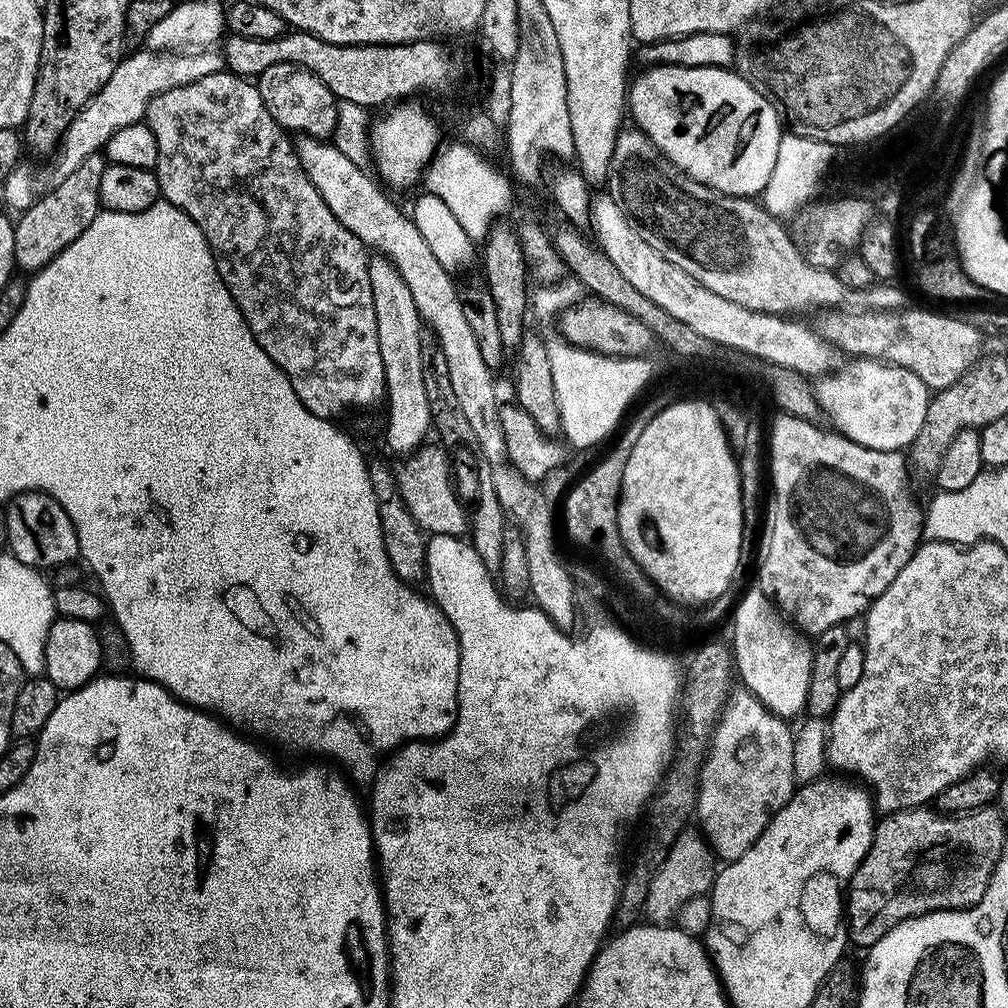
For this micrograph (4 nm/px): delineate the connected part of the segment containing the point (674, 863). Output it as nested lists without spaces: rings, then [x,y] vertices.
[[[691,830],[681,832],[672,847],[664,853],[663,860],[655,865],[652,880],[646,890],[643,911],[643,915],[651,923],[667,925],[688,900],[703,896],[711,889],[714,879],[714,867],[712,868],[714,853],[707,839],[699,831],[696,832]]]

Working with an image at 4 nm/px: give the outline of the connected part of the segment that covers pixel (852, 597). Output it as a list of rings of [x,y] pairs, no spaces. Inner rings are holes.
[[[777,411],[776,417],[772,420],[772,425],[766,428],[766,472],[772,475],[772,497],[767,497],[764,512],[764,533],[760,536],[760,581],[758,587],[764,592],[768,599],[776,605],[777,609],[799,631],[805,634],[819,634],[844,626],[848,620],[859,617],[867,613],[868,607],[873,600],[877,600],[898,578],[898,570],[910,562],[910,558],[916,553],[916,549],[922,543],[924,536],[924,513],[925,509],[916,501],[916,496],[912,493],[912,484],[908,481],[910,477],[910,464],[903,451],[887,452],[886,450],[874,450],[862,446],[858,442],[848,440],[834,430],[819,428],[820,424],[795,417],[794,414]]]

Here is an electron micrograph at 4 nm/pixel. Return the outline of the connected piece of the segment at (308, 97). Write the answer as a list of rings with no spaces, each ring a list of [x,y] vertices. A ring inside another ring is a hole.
[[[279,62],[262,70],[255,86],[262,94],[262,102],[266,102],[266,110],[270,110],[274,122],[278,122],[281,128],[292,134],[307,134],[317,138],[333,135],[338,118],[337,98],[322,79],[310,70],[300,65]]]

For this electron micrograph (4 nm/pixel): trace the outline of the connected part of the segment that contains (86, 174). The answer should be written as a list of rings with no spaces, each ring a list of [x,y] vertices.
[[[97,154],[86,158],[78,170],[67,178],[62,178],[55,186],[49,187],[48,193],[41,195],[29,208],[19,213],[20,221],[14,224],[14,264],[27,274],[35,274],[48,265],[74,238],[78,238],[88,229],[90,222],[102,210],[100,206],[100,183],[102,170],[106,167],[103,155]]]

